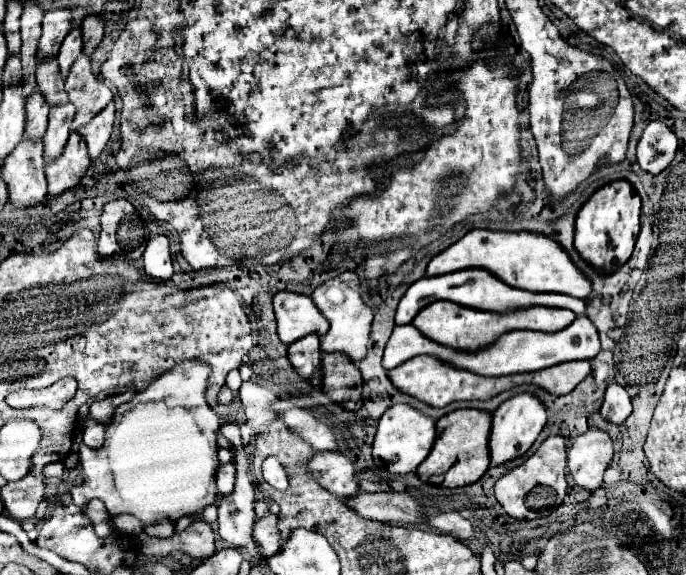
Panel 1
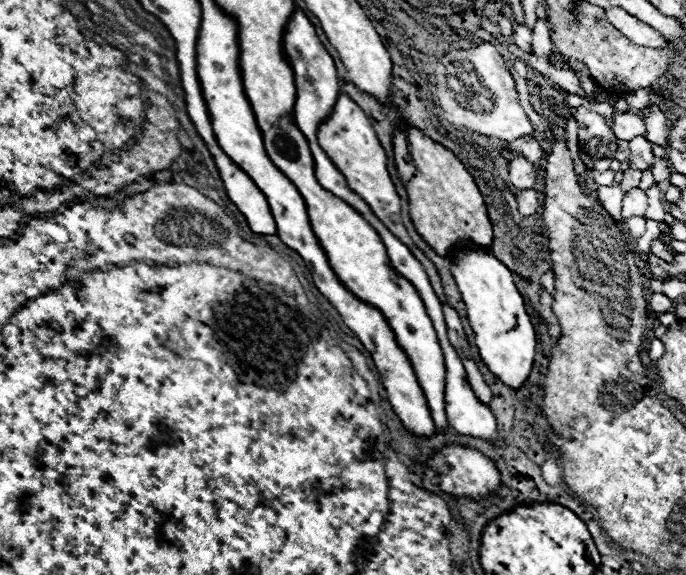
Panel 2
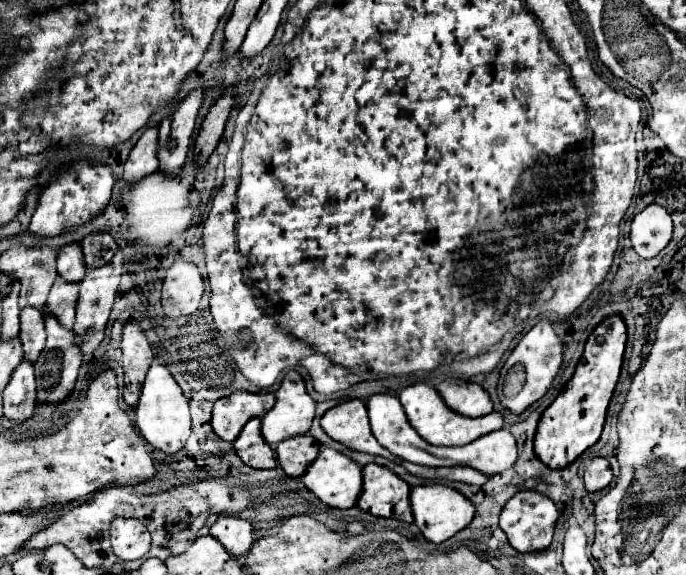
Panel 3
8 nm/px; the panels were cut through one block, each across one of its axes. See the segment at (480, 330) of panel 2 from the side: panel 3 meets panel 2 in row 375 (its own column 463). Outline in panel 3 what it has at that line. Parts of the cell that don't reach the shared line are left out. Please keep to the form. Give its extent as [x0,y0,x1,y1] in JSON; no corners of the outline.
[410,484,476,544]

